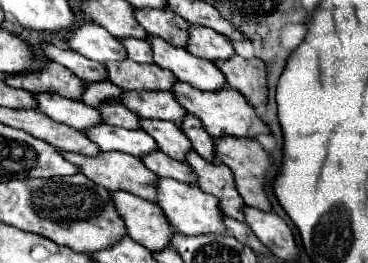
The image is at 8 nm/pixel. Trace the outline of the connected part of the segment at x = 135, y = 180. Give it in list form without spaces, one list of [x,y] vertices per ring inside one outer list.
[[[64,152],[66,160],[74,162],[80,166],[82,174],[86,174],[90,180],[94,180],[96,184],[102,184],[104,188],[110,188],[112,192],[114,190],[124,190],[124,192],[130,192],[134,196],[140,196],[144,200],[150,200],[150,202],[156,202],[158,198],[158,190],[156,190],[156,184],[158,184],[158,176],[146,168],[146,164],[142,164],[140,158],[136,156],[130,156],[130,154],[124,154],[124,152],[102,152],[102,156],[84,156],[84,154],[68,154]]]

